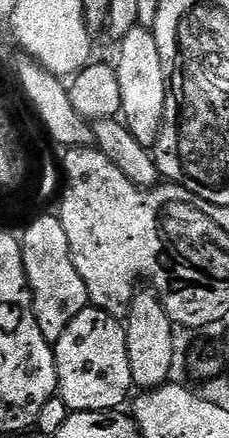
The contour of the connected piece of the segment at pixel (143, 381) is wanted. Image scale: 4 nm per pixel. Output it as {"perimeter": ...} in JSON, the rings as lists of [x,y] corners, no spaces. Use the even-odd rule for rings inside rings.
{"perimeter":[[[145,286],[133,293],[129,315],[124,317],[127,338],[127,362],[131,362],[131,378],[138,389],[157,388],[170,383],[173,372],[173,319],[167,314],[160,296],[152,287]]]}

